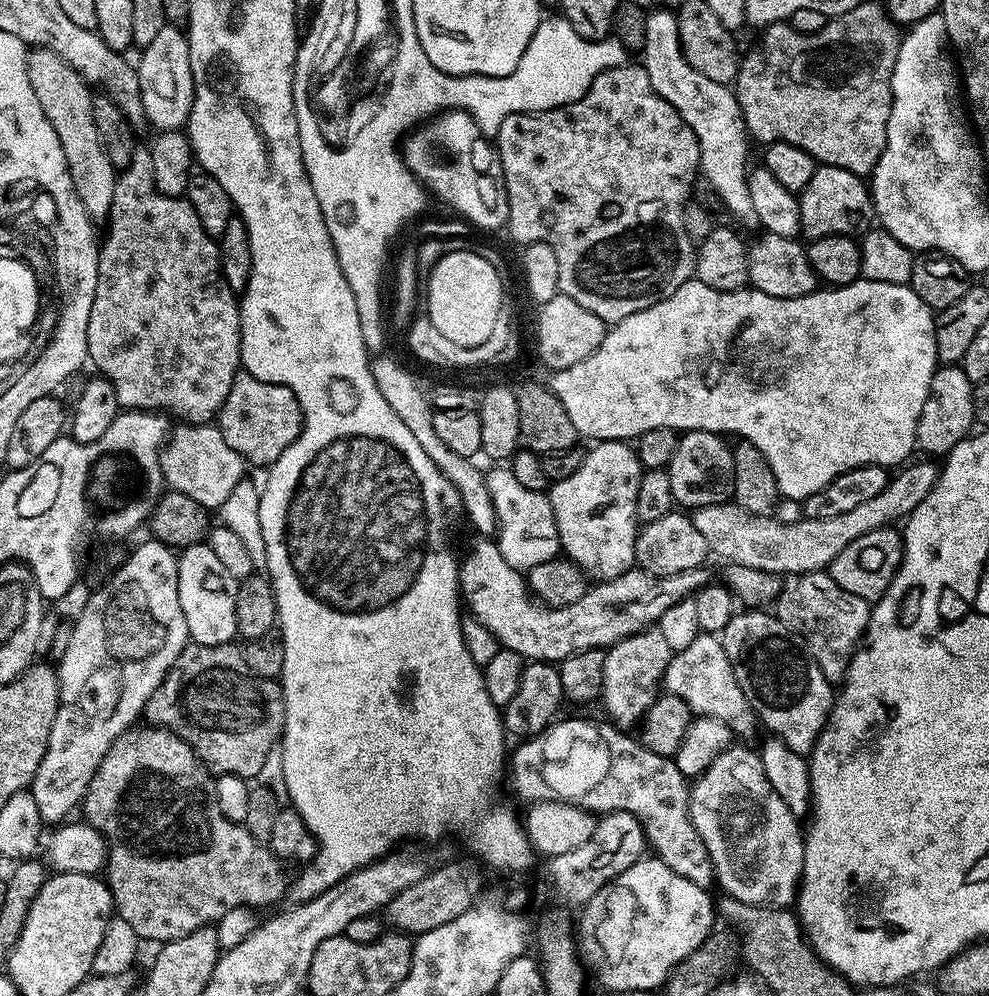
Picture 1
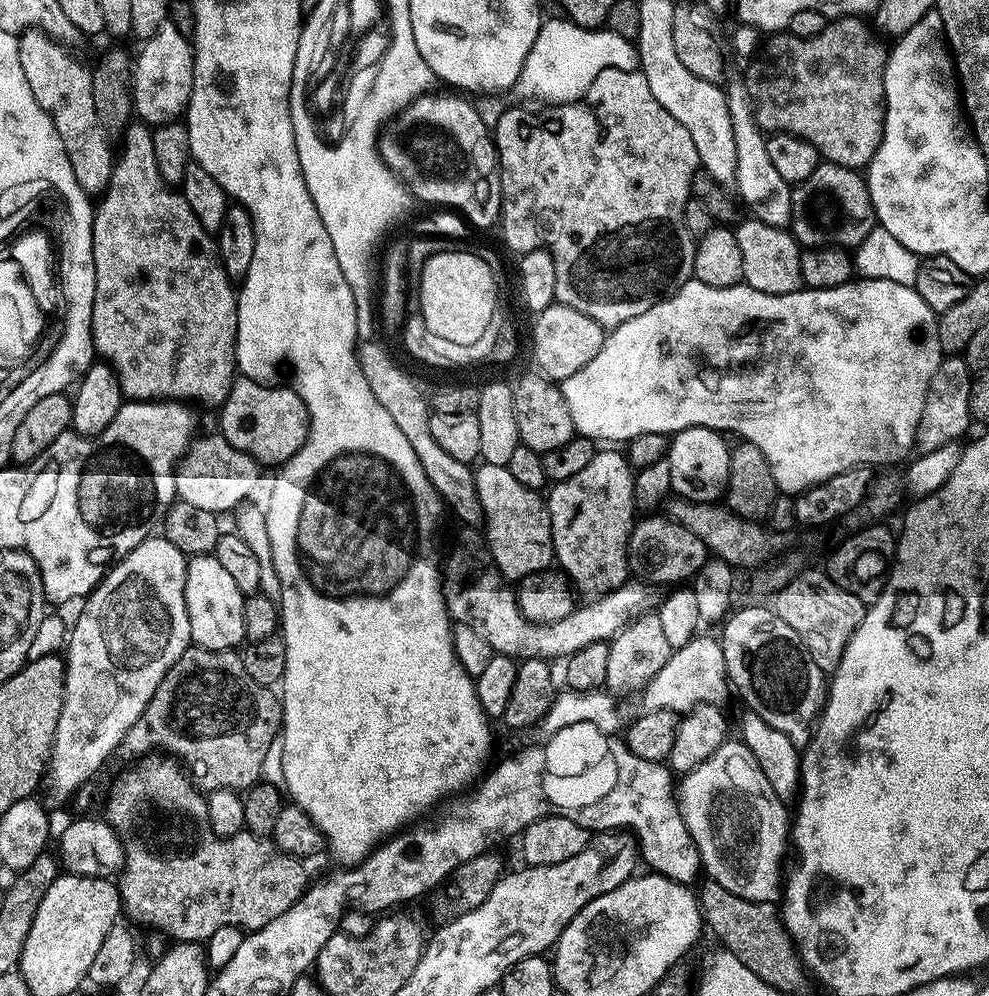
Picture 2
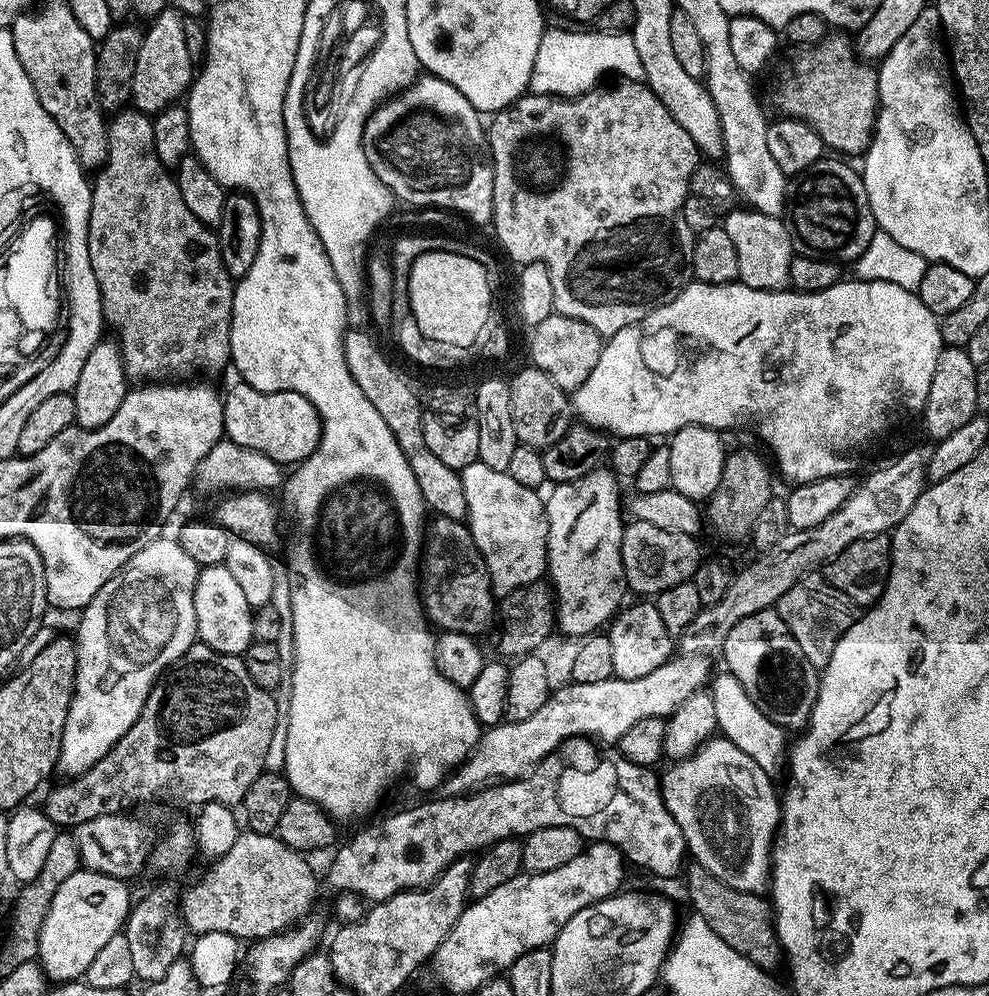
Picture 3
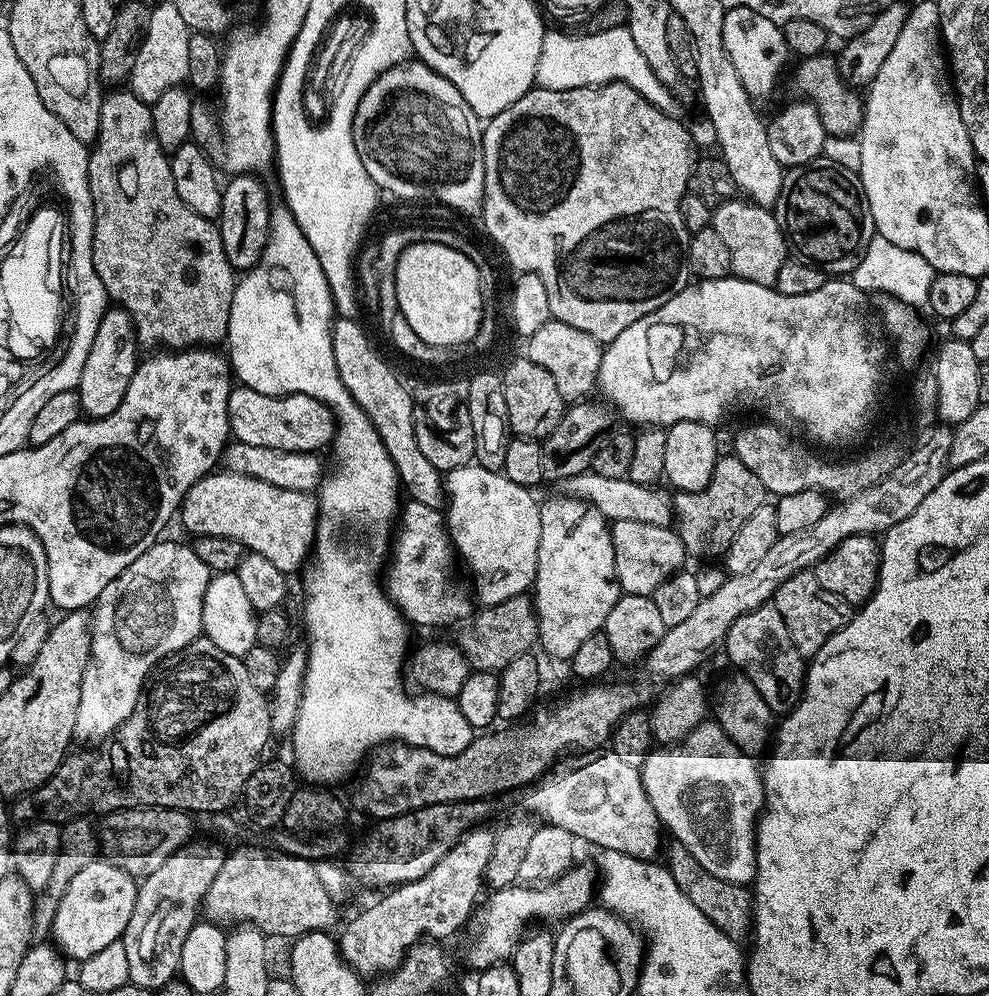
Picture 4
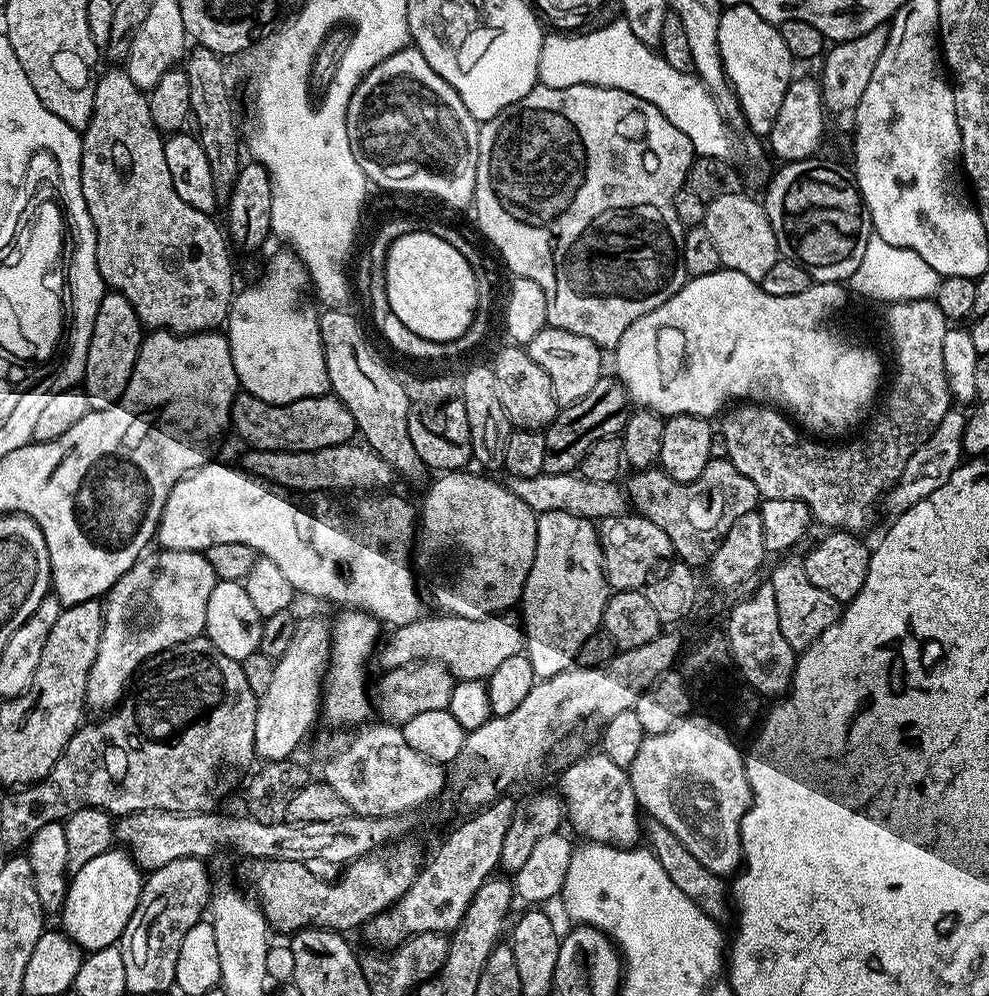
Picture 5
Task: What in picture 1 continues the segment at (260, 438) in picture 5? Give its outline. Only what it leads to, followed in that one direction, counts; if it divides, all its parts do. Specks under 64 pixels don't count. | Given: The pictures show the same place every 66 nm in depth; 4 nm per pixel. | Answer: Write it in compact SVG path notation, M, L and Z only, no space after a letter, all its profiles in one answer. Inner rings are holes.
M241 370L236 373L234 382L230 386L230 394L226 394L226 402L220 407L218 427L222 438L226 438L226 446L230 446L230 450L237 452L245 462L249 465L270 466L299 438L300 429L304 427L304 415L294 390L290 390L284 384L262 382L248 372Z

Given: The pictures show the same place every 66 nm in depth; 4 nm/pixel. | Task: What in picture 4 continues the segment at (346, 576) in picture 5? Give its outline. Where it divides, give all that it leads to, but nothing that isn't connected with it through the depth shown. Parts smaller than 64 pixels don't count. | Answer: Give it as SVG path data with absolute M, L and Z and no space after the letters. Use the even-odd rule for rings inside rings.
M213 470L208 475L203 476L202 479L197 480L194 486L190 486L190 490L184 495L184 500L180 504L178 520L184 523L186 531L192 532L191 535L193 537L217 536L218 538L237 540L245 550L262 554L262 558L270 558L270 562L274 562L274 566L278 566L278 570L282 570L286 574L293 574L292 572L297 571L296 573L299 573L305 567L314 547L316 538L316 497L310 492L295 492L278 486L270 486L270 482L262 482L258 478L246 478L242 474L234 474L227 470ZM408 500L403 505L398 517L400 533L394 536L394 547L390 552L392 565L386 568L386 592L391 596L393 605L409 625L421 624L424 628L444 628L447 624L459 625L473 615L473 597L460 584L448 580L448 548L450 552L450 537L447 533L446 516L439 508L422 506L422 502Z

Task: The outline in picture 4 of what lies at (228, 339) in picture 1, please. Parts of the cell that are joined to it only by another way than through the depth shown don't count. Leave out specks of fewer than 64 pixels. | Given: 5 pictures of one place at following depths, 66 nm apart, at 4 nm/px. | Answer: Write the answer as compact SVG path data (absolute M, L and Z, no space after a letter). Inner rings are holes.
M112 90L105 95L100 107L100 125L94 143L88 154L88 181L90 182L90 198L94 206L94 238L92 239L92 257L94 270L98 278L102 278L102 286L106 286L106 294L113 305L126 309L136 327L136 343L141 349L148 350L183 350L186 348L199 348L201 346L216 346L228 335L230 322L230 306L234 298L234 290L238 283L237 273L226 262L226 250L222 250L220 229L215 223L202 214L194 214L182 198L178 198L178 190L174 186L174 174L170 174L169 153L158 146L158 138L154 134L154 118L152 109L146 102L142 102L131 90Z

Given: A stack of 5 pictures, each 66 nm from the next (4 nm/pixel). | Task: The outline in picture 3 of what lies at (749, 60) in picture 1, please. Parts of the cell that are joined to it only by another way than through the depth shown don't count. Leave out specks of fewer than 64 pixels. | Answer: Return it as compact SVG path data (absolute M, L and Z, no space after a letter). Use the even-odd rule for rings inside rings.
M829 34L822 42L811 46L800 46L793 56L788 56L776 68L772 81L768 84L768 100L772 108L781 117L806 122L822 138L825 149L843 154L845 157L867 152L872 140L872 130L876 127L876 110L880 107L878 90L878 72L871 63L857 57L853 41L844 34Z

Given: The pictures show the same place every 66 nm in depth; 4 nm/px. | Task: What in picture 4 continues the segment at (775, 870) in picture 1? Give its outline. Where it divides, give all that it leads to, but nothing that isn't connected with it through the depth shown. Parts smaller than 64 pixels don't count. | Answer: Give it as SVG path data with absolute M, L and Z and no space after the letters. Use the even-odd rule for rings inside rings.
M705 722L699 724L692 733L679 744L671 746L656 746L652 751L644 757L644 763L639 765L640 781L646 790L646 798L650 798L650 806L654 806L654 810L658 814L661 825L665 829L672 831L671 839L677 844L686 846L686 850L690 850L690 854L694 858L698 858L698 862L702 862L702 866L706 866L706 870L710 870L710 874L714 874L718 878L722 878L731 884L751 885L756 879L756 822L760 819L760 813L764 807L764 777L757 761L746 753L740 752L738 746L731 740L725 732L720 729L720 725L715 722Z

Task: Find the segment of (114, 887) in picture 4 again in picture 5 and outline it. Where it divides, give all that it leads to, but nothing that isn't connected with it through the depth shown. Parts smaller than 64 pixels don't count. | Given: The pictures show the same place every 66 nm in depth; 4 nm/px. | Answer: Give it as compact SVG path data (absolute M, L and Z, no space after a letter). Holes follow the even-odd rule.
M109 850L90 858L86 866L71 873L68 893L64 899L62 930L85 953L97 952L116 944L124 935L144 889L142 869L132 861L127 851Z

